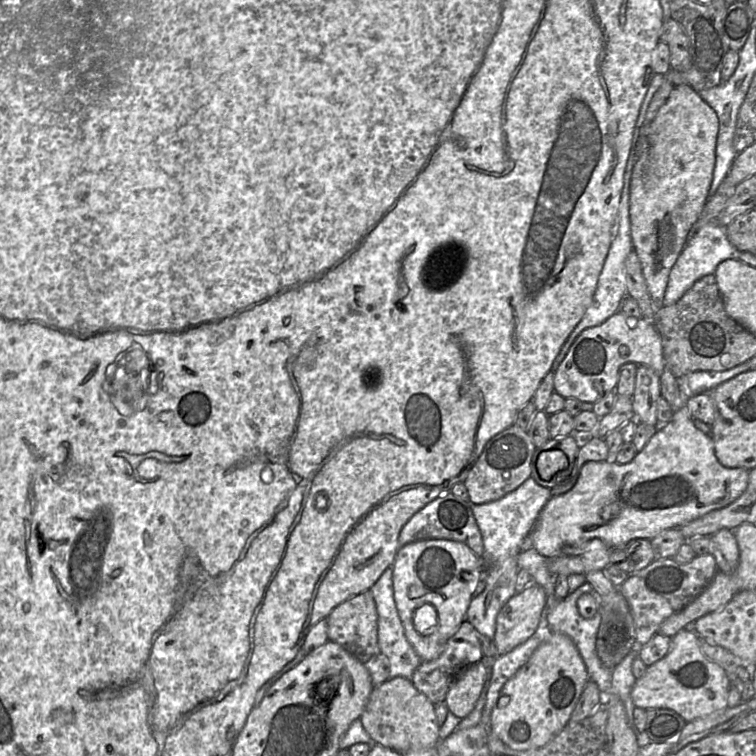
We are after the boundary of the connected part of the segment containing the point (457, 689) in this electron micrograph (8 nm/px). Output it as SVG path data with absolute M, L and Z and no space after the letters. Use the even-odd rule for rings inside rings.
M482 661L466 667L451 683L445 703L459 719L465 718L474 708L485 684L487 669Z

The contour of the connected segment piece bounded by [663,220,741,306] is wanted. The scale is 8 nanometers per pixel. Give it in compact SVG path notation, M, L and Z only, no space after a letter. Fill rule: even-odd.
M717 220L710 221L691 236L673 265L663 299L664 306L675 304L703 276L714 274L719 263L727 259L739 260L740 251L728 240L726 227Z

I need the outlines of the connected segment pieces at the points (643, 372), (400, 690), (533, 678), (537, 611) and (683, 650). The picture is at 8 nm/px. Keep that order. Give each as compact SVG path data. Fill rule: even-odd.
M638 365L632 406L635 419L657 427L657 402L661 397L660 375L648 366Z
M404 677L390 678L374 687L360 719L375 744L399 753L431 748L439 741L434 704Z
M559 632L546 633L529 660L501 688L489 731L513 750L545 746L568 723L588 680L586 666L573 640Z
M535 583L515 593L496 617L493 644L497 655L503 655L542 629L547 596Z
M685 627L671 638L668 653L648 666L644 675L636 679L631 690L631 699L637 708L673 710L687 723L725 709L730 687L728 674L705 657L700 649L700 637Z

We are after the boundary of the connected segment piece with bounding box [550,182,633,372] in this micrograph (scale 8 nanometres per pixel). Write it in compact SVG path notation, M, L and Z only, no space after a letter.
M624 182L622 194L620 198L620 205L618 209L618 220L616 222L615 231L604 258L602 268L598 277L597 287L593 296L593 301L587 309L582 320L571 332L560 352L555 358L550 372L555 372L560 363L566 357L570 347L576 338L587 328L601 325L609 317L621 311L621 304L627 296L626 276L625 276L625 261L629 253L633 250L631 237L631 223L630 223L630 199L629 199L630 182Z

